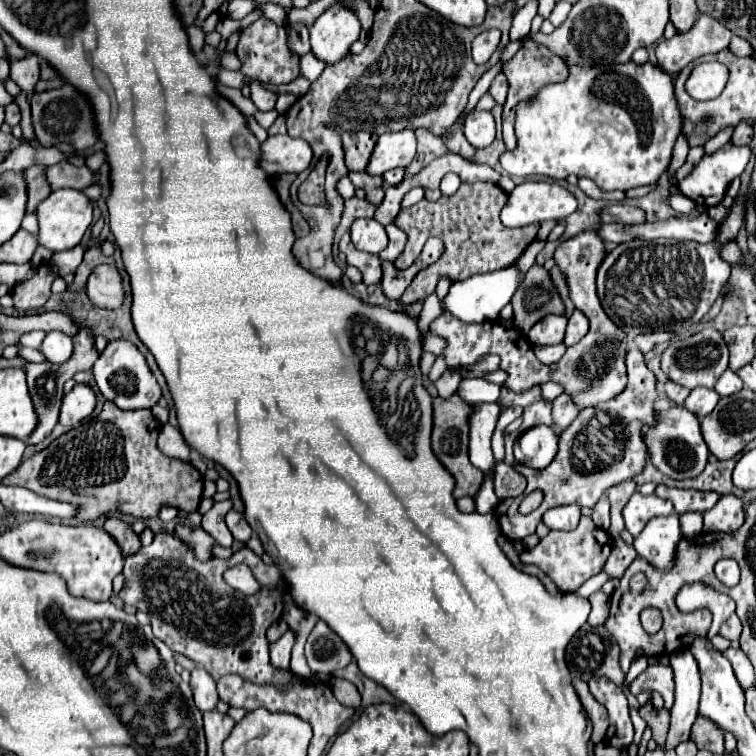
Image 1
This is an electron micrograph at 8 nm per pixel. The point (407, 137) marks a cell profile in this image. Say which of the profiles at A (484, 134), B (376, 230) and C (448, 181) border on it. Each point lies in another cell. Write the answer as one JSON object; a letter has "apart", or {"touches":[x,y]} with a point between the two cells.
{"A":"apart","B":"apart","C":"apart"}

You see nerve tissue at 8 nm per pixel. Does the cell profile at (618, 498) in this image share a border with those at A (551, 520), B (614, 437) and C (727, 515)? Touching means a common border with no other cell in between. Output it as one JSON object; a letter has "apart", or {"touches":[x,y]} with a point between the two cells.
{"A":"apart","B":{"touches":[618,483]},"C":"apart"}

